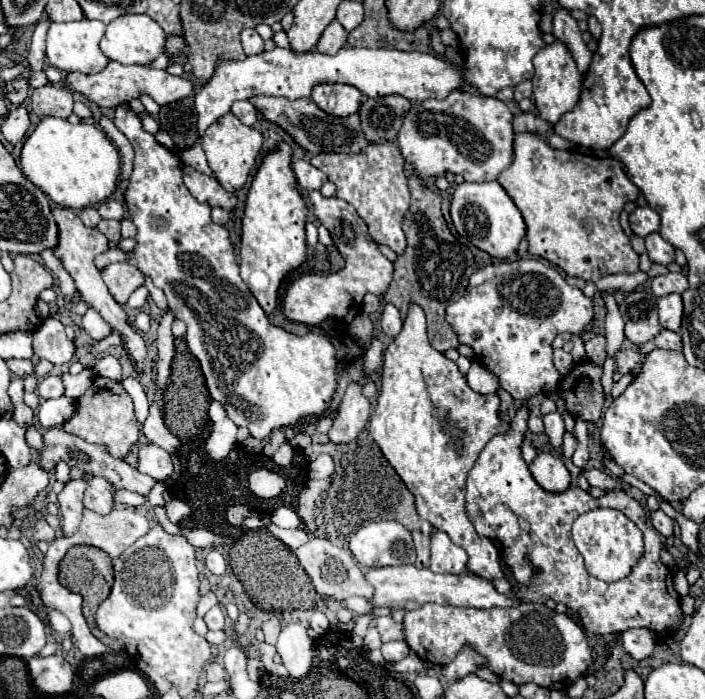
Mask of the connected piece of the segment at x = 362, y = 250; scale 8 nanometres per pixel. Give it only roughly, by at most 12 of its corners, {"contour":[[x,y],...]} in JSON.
{"contour":[[308,192],[346,266],[300,276],[284,296],[288,320],[350,322],[394,266],[344,200]]}

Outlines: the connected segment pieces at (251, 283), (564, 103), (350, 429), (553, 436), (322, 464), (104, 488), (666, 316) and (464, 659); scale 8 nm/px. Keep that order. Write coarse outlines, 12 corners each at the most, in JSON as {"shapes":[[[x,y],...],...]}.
{"shapes":[[[292,148],[264,158],[242,218],[240,276],[266,314],[306,260]],[[560,40],[534,56],[534,102],[556,124],[580,99],[582,74]],[[352,382],[328,438],[354,442],[370,416],[362,386]],[[560,412],[546,414],[544,434],[550,446],[560,448],[566,434]],[[328,454],[312,462],[312,478],[330,478],[334,462]],[[90,478],[84,508],[98,514],[114,510],[116,488],[108,480]],[[680,294],[658,298],[660,326],[680,330],[682,298]],[[464,646],[442,674],[450,682],[484,666],[472,646]]]}

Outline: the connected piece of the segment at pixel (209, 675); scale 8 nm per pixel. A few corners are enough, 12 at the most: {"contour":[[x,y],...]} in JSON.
{"contour":[[218,662],[206,666],[206,680],[218,682],[226,676]]}

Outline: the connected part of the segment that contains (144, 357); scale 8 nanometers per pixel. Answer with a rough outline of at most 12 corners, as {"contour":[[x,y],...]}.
{"contour":[[54,208],[54,256],[80,300],[120,334],[138,372],[148,368],[142,336],[110,296],[94,258],[108,238],[70,208]]}

